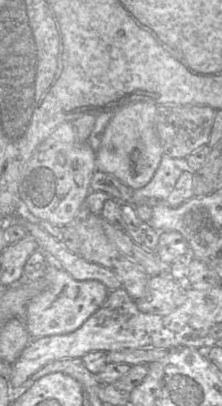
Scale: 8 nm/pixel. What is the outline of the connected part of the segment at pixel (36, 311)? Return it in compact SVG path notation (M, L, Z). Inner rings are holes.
M54 262L47 268L46 279L45 290L25 308L23 322L32 339L65 335L77 330L102 306L109 293L103 283L97 280L76 280Z

